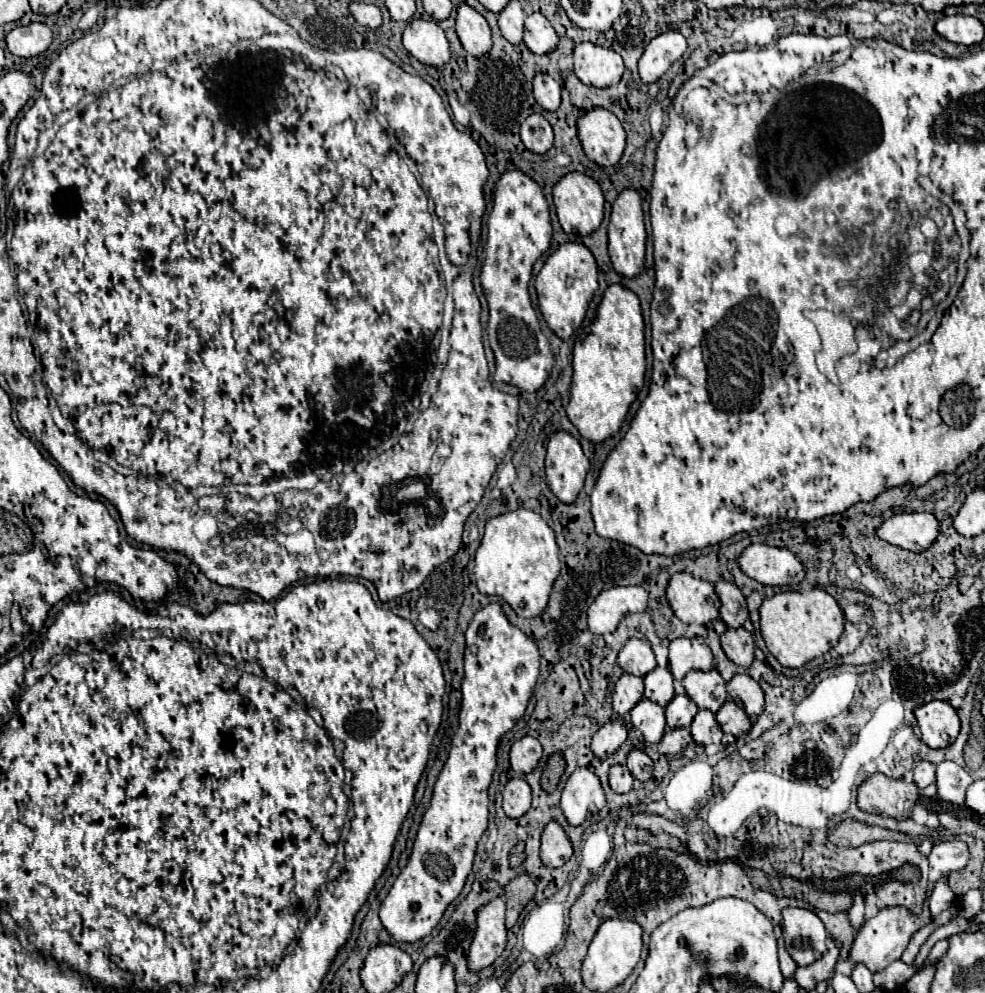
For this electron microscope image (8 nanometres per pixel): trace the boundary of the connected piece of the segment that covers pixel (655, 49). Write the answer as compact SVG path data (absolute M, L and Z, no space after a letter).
M668 31L654 37L638 61L638 73L642 83L644 85L656 83L670 69L670 65L682 57L684 51L686 39L678 31Z

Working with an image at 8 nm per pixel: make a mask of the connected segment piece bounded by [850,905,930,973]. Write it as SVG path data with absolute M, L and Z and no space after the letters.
M924 905L924 911L922 915L912 915L908 909L902 909L902 907L890 907L890 909L880 909L880 913L874 917L874 919L868 919L862 929L858 931L854 943L852 943L852 949L850 949L850 961L854 965L862 963L866 965L872 973L878 973L882 969L886 969L892 961L900 959L910 937L922 929L926 923L930 921L930 911L928 907Z

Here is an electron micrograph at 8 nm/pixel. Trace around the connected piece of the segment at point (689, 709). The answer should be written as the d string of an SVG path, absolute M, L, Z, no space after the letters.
M686 693L676 695L668 705L666 705L666 725L670 729L678 727L690 727L694 715L698 713L698 707L688 699Z

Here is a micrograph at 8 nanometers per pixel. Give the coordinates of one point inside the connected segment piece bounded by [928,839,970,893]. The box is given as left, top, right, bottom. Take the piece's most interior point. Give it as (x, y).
(947, 856)

